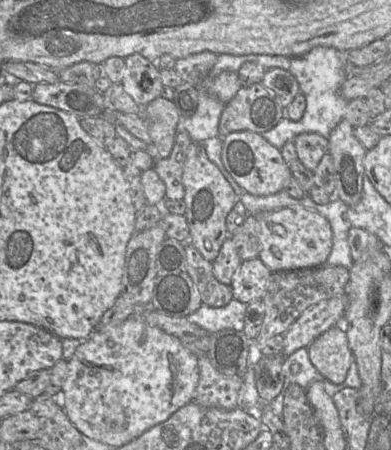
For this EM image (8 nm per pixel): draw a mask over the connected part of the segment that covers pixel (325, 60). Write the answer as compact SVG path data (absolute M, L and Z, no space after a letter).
M315 47L306 54L298 57L220 54L209 75L216 76L223 71L237 73L242 64L248 61L257 63L266 70L281 68L290 72L296 78L300 93L302 93L306 99L306 108L302 118L298 121L293 121L283 117L276 126L261 134L266 141L280 150L286 142L293 141L294 138L301 133L318 133L328 139L332 130L335 129L343 119L348 104L348 101L340 94L340 88L348 77L348 62L344 53L334 48Z

